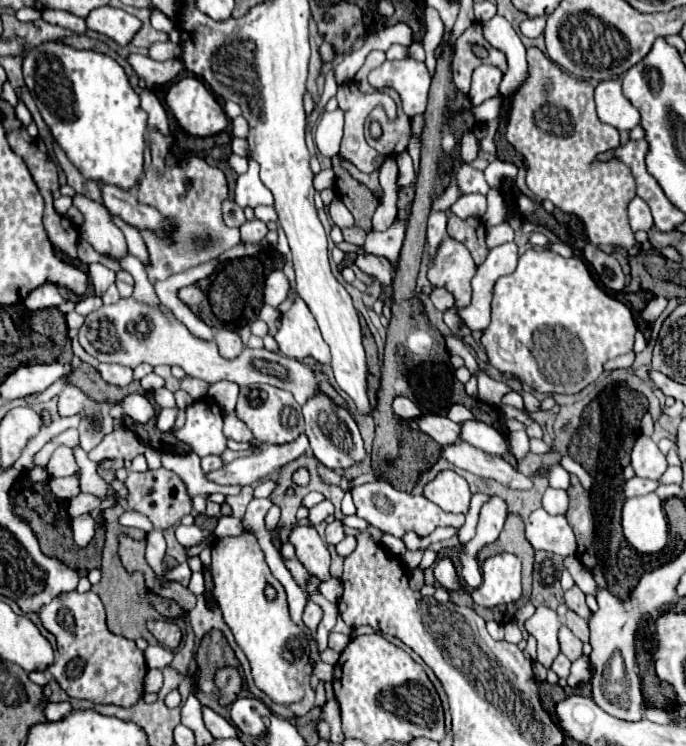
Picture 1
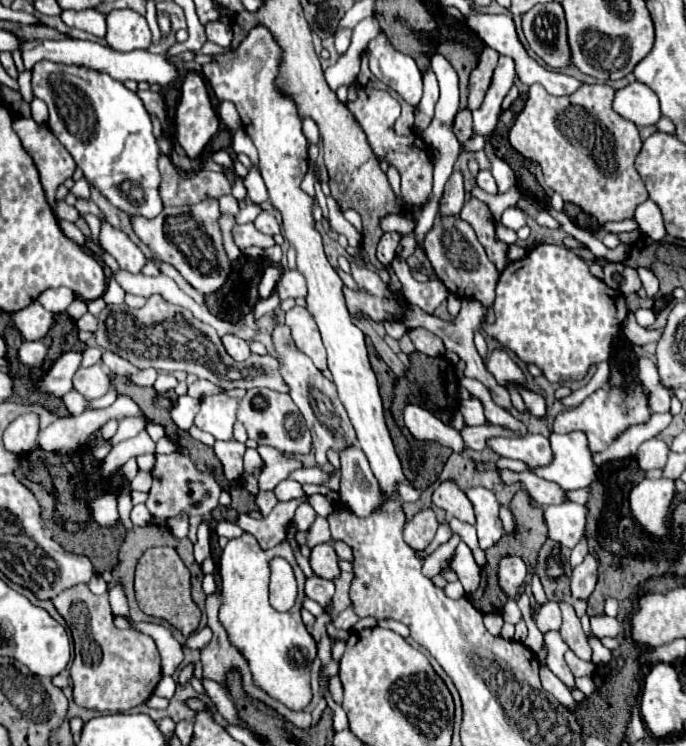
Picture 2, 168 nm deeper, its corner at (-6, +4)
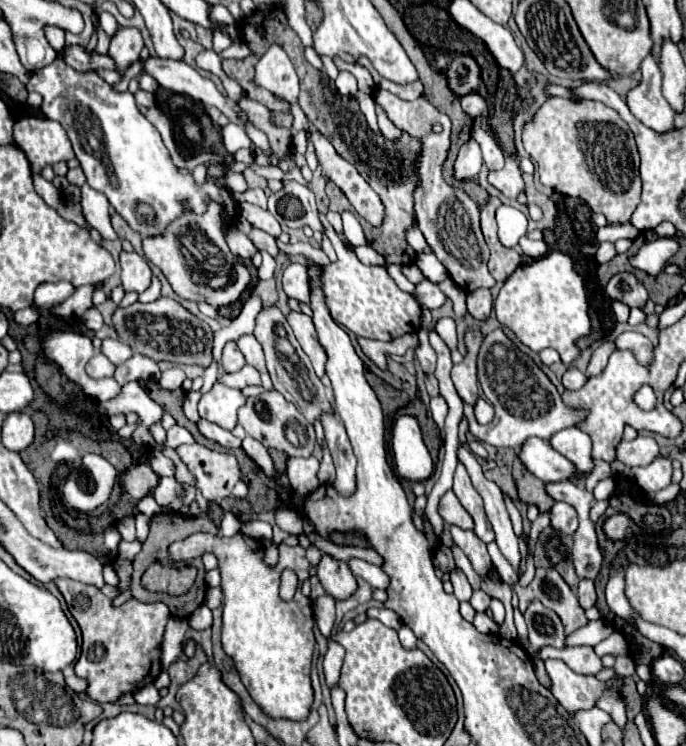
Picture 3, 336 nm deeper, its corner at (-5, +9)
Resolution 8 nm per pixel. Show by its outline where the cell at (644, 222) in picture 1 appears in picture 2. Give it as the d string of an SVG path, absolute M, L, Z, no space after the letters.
M646 199L642 205L638 205L634 217L636 217L638 225L640 225L640 231L644 235L648 235L650 239L660 241L660 239L666 237L666 229L664 229L660 207L652 199Z

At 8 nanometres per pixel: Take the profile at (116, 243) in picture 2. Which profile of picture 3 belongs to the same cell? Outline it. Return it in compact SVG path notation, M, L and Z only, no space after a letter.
M121 252L121 282L125 292L145 292L151 284L151 268L137 252Z

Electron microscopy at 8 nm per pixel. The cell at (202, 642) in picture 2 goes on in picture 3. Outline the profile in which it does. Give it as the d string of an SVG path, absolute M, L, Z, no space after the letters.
M201 604L191 616L189 616L189 626L193 628L193 630L205 630L205 628L209 628L213 624L213 614L211 614L211 610L205 606L205 604Z

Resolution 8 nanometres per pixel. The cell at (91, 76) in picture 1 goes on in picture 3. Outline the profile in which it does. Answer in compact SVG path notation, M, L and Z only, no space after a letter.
M55 60L53 64L37 70L31 74L27 90L35 90L43 96L41 112L49 120L57 120L65 126L67 136L73 144L75 156L81 162L81 168L87 176L87 184L99 192L103 192L109 204L117 210L117 214L143 238L145 236L159 236L165 228L185 212L201 214L209 206L209 202L217 202L227 218L227 224L235 222L237 218L237 202L233 200L227 188L221 188L213 182L203 182L203 186L195 184L191 174L181 174L171 160L169 150L165 148L159 132L155 126L139 112L135 98L131 92L115 92L107 82L103 82L95 72L75 72L63 60Z

